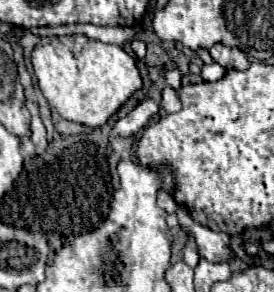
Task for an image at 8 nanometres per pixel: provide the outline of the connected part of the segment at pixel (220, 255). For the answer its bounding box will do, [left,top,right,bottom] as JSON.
[176,209,236,263]

